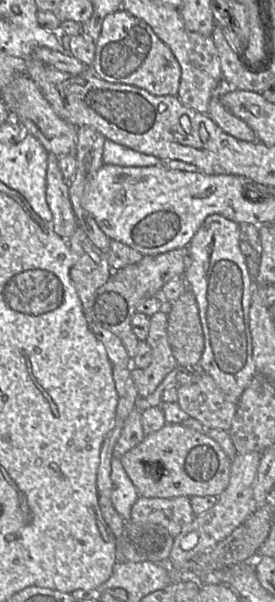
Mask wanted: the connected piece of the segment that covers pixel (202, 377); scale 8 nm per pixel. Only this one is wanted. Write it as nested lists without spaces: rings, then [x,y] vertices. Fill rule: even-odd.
[[[200,371],[195,382],[177,386],[177,395],[177,403],[190,418],[199,421],[206,428],[229,431],[238,399],[225,394],[210,375]]]

